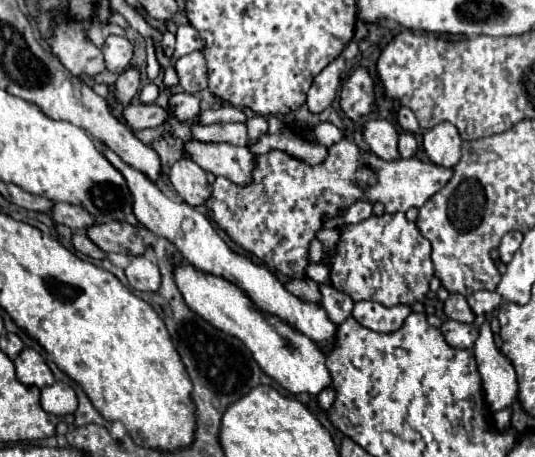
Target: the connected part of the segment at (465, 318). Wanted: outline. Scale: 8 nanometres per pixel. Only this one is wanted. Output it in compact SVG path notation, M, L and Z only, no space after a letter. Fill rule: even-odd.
M449 294L449 298L445 300L443 310L451 320L465 322L465 324L473 324L475 322L475 314L471 312L465 296L461 296L461 294Z

